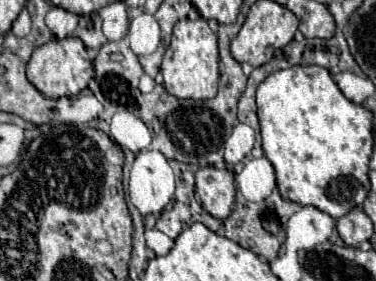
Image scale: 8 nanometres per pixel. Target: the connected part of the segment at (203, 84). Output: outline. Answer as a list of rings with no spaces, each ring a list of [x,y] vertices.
[[[183,19],[175,25],[171,45],[167,47],[161,63],[163,85],[167,93],[179,99],[213,99],[219,83],[219,53],[217,35],[209,29],[205,19]]]

